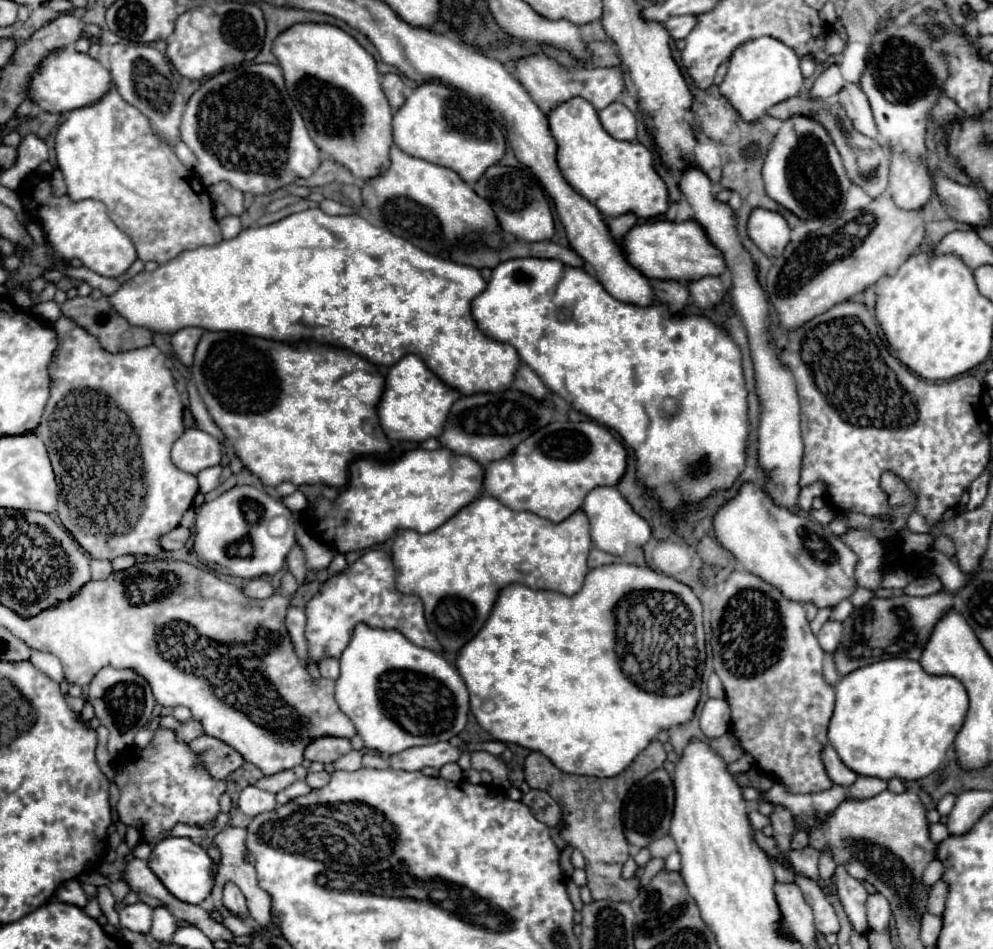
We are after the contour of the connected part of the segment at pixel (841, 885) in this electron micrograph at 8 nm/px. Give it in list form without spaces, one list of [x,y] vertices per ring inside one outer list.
[[[837,865],[835,869],[835,877],[837,877],[837,891],[839,891],[839,899],[845,907],[845,913],[849,917],[849,921],[853,923],[853,929],[859,933],[867,933],[869,925],[867,925],[867,917],[865,917],[865,901],[867,901],[867,891],[863,889],[863,885],[853,879],[845,865]]]

